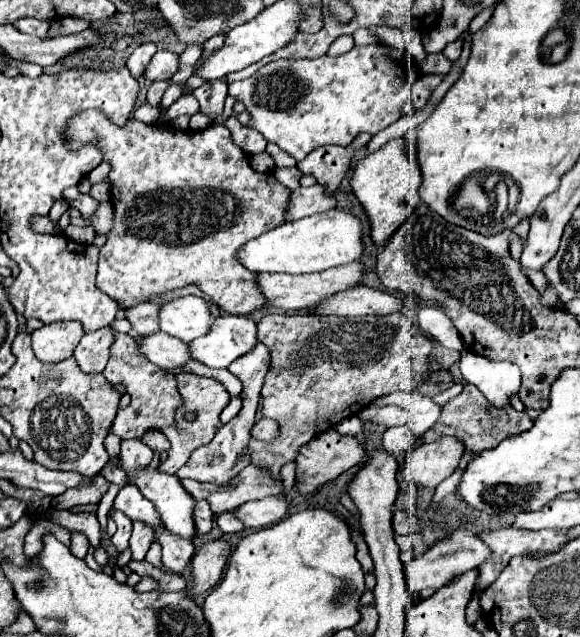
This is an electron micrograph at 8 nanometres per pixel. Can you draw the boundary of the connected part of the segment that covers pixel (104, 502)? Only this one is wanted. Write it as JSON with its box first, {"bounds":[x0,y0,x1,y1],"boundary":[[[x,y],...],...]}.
{"bounds":[97,485,121,521],"boundary":[[[111,485],[111,491],[109,491],[109,493],[105,493],[105,495],[103,495],[103,499],[99,501],[99,513],[97,513],[99,521],[107,521],[107,511],[111,509],[111,501],[117,497],[119,489],[121,489],[119,485]]]}

